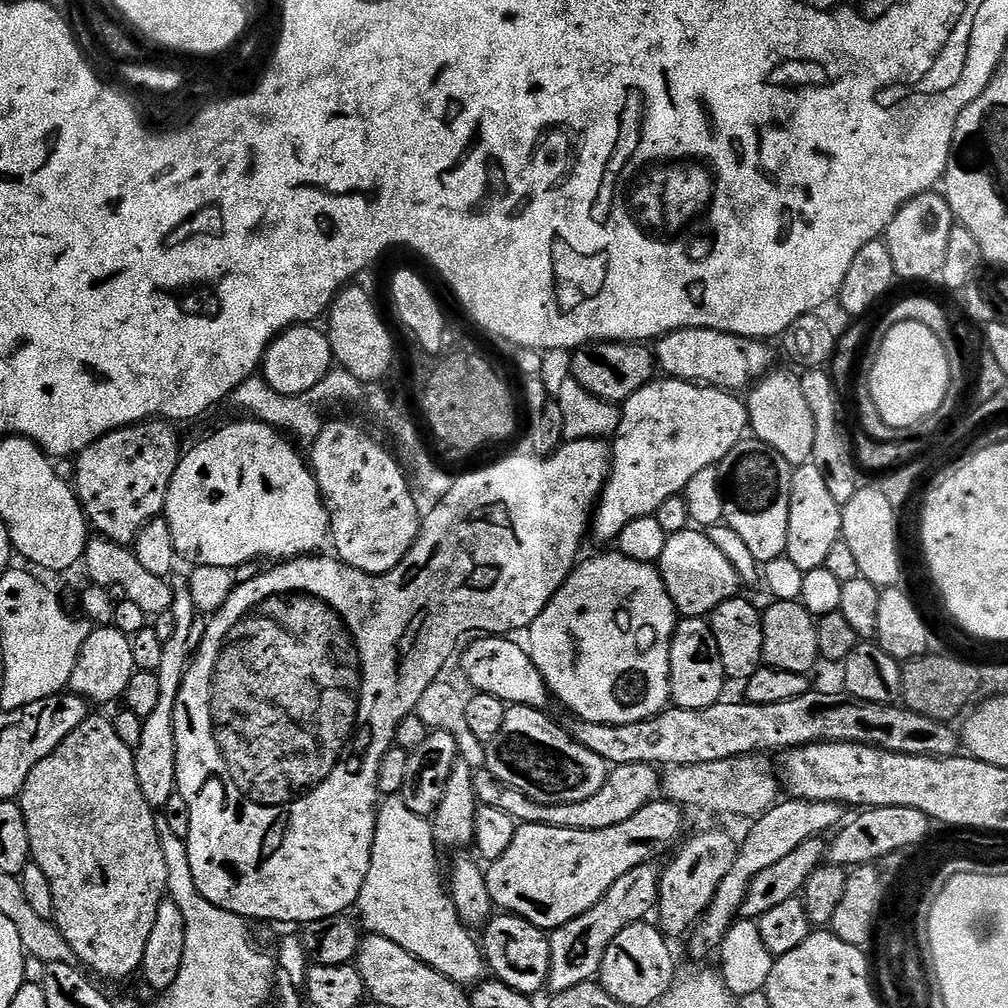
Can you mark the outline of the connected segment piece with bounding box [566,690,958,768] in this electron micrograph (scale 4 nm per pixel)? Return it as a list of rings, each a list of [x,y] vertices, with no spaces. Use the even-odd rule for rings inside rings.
[[[810,690],[802,694],[802,698],[790,698],[790,702],[770,702],[770,706],[761,704],[727,704],[721,702],[702,710],[686,710],[669,706],[664,711],[651,716],[642,722],[629,724],[595,724],[589,720],[572,718],[566,724],[568,735],[574,738],[586,750],[594,750],[598,758],[602,758],[609,766],[621,764],[651,764],[653,766],[675,766],[681,768],[687,764],[702,762],[722,762],[735,756],[751,756],[753,754],[779,753],[785,748],[800,748],[803,744],[865,744],[881,748],[887,752],[898,754],[914,754],[915,756],[954,756],[958,752],[958,732],[952,729],[951,723],[926,718],[924,714],[914,714],[914,710],[905,708],[899,703],[875,704],[851,698],[839,700],[828,692]]]

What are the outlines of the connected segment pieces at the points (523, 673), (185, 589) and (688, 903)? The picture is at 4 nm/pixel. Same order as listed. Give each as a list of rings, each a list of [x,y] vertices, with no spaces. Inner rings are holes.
[[[484,634],[468,649],[458,656],[458,666],[466,674],[473,689],[482,694],[490,694],[506,705],[530,706],[541,710],[547,709],[550,701],[548,683],[542,678],[538,666],[534,666],[532,656],[523,643],[515,644],[515,639],[504,634]]]
[[[175,575],[170,582],[172,602],[169,609],[174,615],[174,633],[163,644],[161,665],[156,673],[156,679],[158,679],[156,704],[150,714],[146,714],[143,719],[140,744],[134,749],[135,770],[138,773],[139,786],[142,789],[143,797],[154,810],[162,810],[170,800],[170,796],[176,792],[177,743],[174,742],[173,712],[178,690],[181,689],[185,670],[190,663],[188,644],[196,616],[198,617],[196,603],[193,600],[193,595],[190,594],[188,576],[180,575]]]
[[[720,828],[700,832],[693,840],[686,840],[679,845],[680,853],[668,865],[663,865],[660,873],[658,927],[668,938],[673,938],[672,936],[687,937],[696,927],[700,915],[708,909],[714,898],[714,890],[718,890],[722,878],[726,878],[730,866],[734,866],[738,847],[737,837],[732,837],[730,833],[723,832]]]

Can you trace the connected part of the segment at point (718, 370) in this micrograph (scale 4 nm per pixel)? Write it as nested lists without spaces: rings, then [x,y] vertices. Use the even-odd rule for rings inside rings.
[[[683,328],[677,332],[671,332],[661,336],[654,344],[654,355],[659,371],[665,377],[674,380],[686,380],[690,384],[703,384],[710,388],[722,388],[725,390],[747,389],[756,383],[762,376],[773,371],[772,352],[769,345],[762,340],[751,340],[745,336],[735,336],[729,332],[718,330],[706,330],[705,328]]]

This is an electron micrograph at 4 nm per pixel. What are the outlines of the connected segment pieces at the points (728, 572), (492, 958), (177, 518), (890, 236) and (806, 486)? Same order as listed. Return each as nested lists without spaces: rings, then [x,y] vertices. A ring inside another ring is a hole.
[[[689,530],[669,536],[666,550],[662,550],[662,558],[658,561],[658,571],[677,613],[684,618],[707,617],[718,606],[722,606],[722,602],[737,596],[742,587],[740,575],[736,573],[734,566],[730,566],[730,562],[719,552],[718,546],[714,546],[714,542],[710,542],[707,534],[700,530]]]
[[[496,914],[484,925],[482,929],[482,951],[491,975],[501,980],[506,986],[510,986],[516,992],[520,992],[529,998],[535,997],[535,992],[544,992],[548,987],[548,975],[550,974],[550,946],[549,937],[541,929],[535,928],[530,922],[526,922],[521,916],[511,914]]]
[[[240,418],[233,424],[224,424],[217,432],[212,432],[201,444],[196,444],[192,449],[185,451],[180,458],[180,465],[174,470],[174,478],[168,487],[168,497],[164,503],[162,513],[163,519],[168,521],[170,534],[174,534],[174,546],[176,555],[181,561],[189,560],[192,566],[222,566],[239,570],[243,564],[248,564],[251,560],[260,560],[263,556],[269,556],[272,562],[283,562],[289,558],[306,556],[317,551],[320,543],[325,543],[328,531],[328,512],[324,509],[324,499],[320,496],[318,482],[314,478],[309,461],[304,460],[296,453],[297,445],[285,433],[278,428],[271,428],[269,424],[264,424],[261,420],[251,418]]]
[[[939,191],[923,192],[898,210],[886,233],[890,258],[894,258],[894,270],[903,280],[928,280],[937,275],[946,262],[946,242],[954,227],[954,217],[946,198]]]
[[[811,462],[795,465],[790,478],[790,522],[786,522],[786,550],[784,555],[804,573],[824,567],[828,551],[844,535],[842,518],[844,510],[841,504],[834,502],[826,481],[822,479],[822,470]]]

